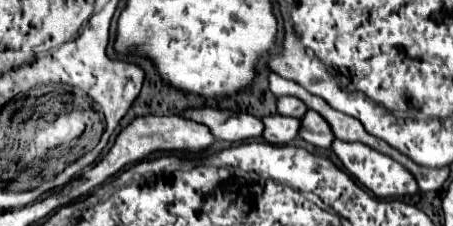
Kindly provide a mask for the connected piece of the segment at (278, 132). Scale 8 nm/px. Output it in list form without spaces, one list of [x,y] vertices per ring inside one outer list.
[[[273,114],[273,116],[263,116],[261,122],[265,126],[263,138],[269,144],[287,144],[299,132],[299,120],[297,118],[287,118],[287,116]]]

